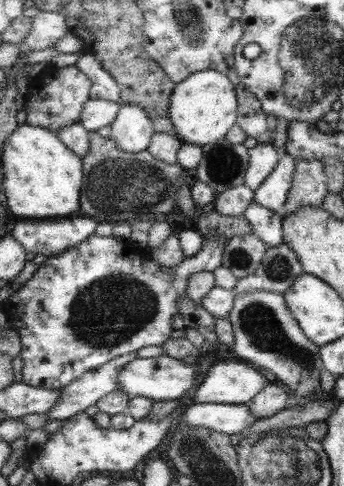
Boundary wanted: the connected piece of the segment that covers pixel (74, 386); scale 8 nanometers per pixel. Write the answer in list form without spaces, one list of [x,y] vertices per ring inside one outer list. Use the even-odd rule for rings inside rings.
[[[136,353],[113,358],[100,368],[74,380],[62,389],[57,406],[48,411],[48,416],[52,420],[66,420],[79,412],[86,412],[90,406],[97,407],[104,396],[122,390],[118,373],[124,365],[136,358]]]

